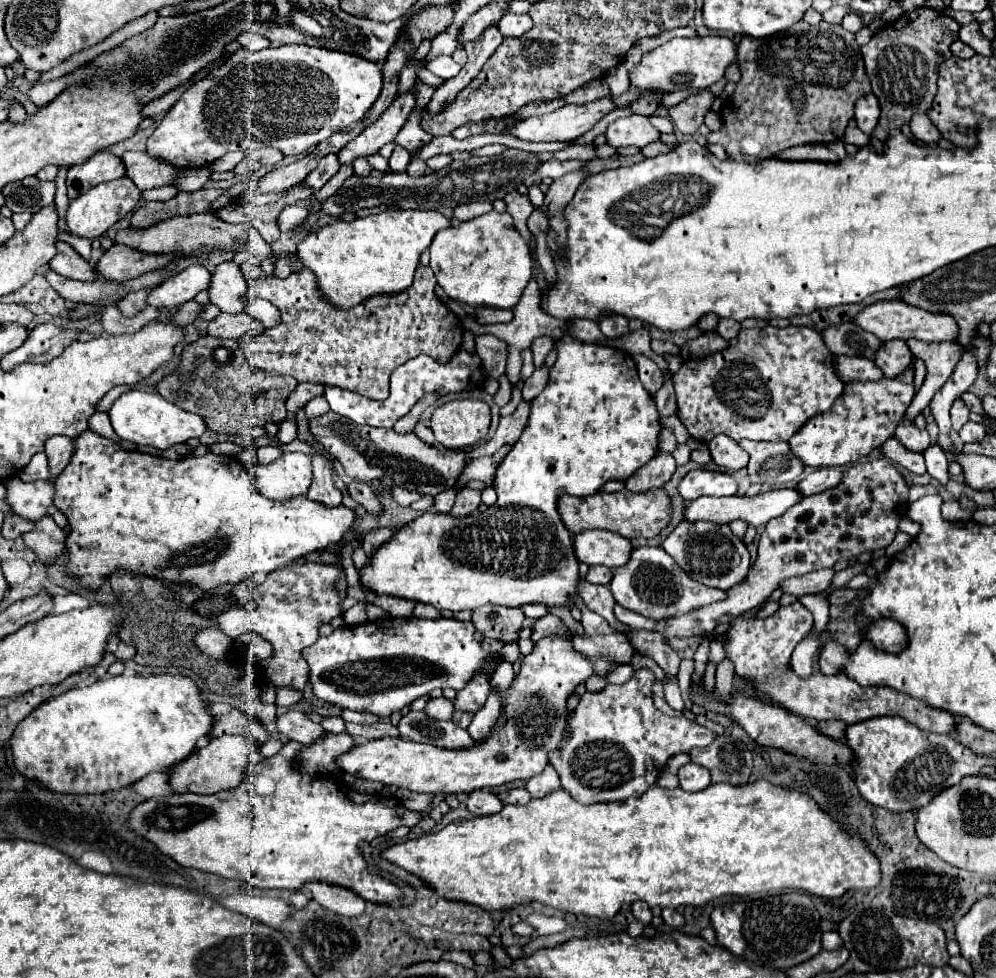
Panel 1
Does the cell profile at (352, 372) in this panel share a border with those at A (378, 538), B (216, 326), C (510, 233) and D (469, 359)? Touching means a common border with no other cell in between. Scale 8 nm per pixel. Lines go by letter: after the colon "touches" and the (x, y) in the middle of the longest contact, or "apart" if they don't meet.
A: apart
B: touches (252, 336)
C: touches (434, 275)
D: touches (391, 376)

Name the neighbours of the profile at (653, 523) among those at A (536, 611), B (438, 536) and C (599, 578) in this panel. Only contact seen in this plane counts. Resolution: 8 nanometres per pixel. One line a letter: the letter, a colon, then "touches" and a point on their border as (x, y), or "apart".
A: apart
B: touches (574, 496)
C: apart

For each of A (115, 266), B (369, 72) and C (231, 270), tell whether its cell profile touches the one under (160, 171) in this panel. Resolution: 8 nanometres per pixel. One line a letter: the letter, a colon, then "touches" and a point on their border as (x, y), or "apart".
A: apart
B: touches (162, 160)
C: apart

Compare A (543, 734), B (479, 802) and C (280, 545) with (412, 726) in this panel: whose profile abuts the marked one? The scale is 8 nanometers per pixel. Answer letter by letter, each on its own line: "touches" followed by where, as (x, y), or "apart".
A: touches (434, 745)
B: apart
C: apart

